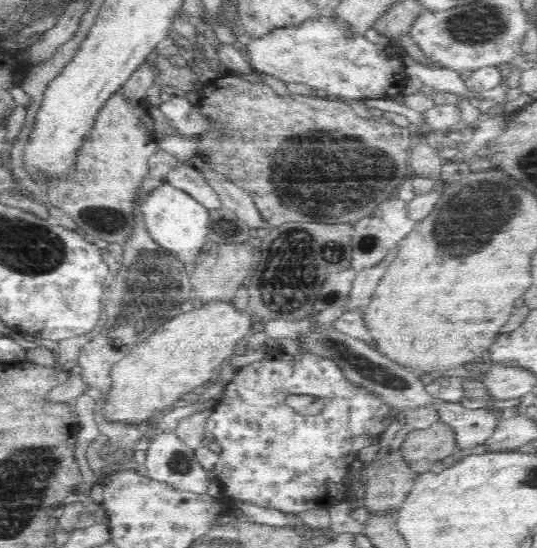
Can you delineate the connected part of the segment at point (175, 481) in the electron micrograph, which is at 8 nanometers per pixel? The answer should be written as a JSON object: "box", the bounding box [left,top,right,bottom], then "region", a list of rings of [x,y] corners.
{"box":[145,431,210,494],"region":[[[165,431],[155,434],[149,441],[145,453],[147,475],[151,479],[165,482],[178,490],[196,494],[205,494],[210,474],[197,461],[194,449],[187,446],[174,431]]]}

